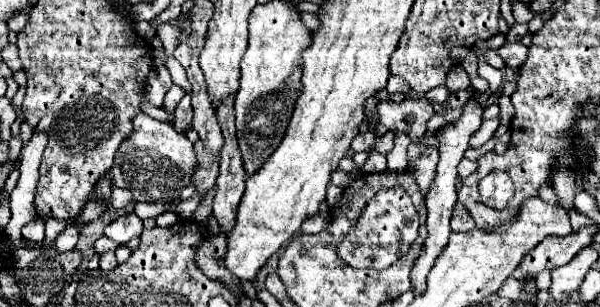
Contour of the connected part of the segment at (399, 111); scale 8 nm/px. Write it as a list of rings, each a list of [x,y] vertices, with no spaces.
[[[427,100],[381,102],[381,124],[389,130],[407,134],[413,142],[421,142],[427,120],[435,114]]]

